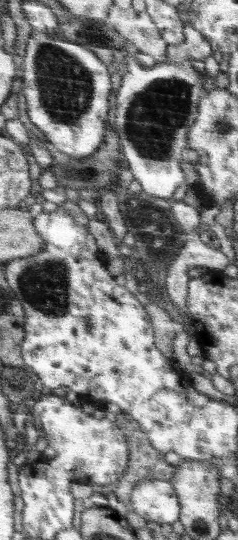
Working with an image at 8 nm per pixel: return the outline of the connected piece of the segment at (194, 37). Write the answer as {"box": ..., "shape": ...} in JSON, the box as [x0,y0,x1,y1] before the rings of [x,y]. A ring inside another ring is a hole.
{"box":[166,25,212,65],"shape":[[[183,25],[184,40],[180,44],[169,45],[166,48],[168,63],[184,62],[194,59],[199,65],[205,58],[212,56],[212,48],[207,38],[192,25]]]}

